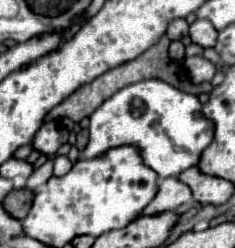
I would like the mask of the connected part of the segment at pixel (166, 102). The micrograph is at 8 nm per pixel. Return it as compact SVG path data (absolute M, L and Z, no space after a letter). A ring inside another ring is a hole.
M162 79L132 83L114 93L92 113L88 129L90 143L82 151L82 159L94 159L118 145L134 145L144 163L152 167L160 179L180 175L188 167L198 165L202 151L214 139L214 123L204 117L198 97L184 93Z

